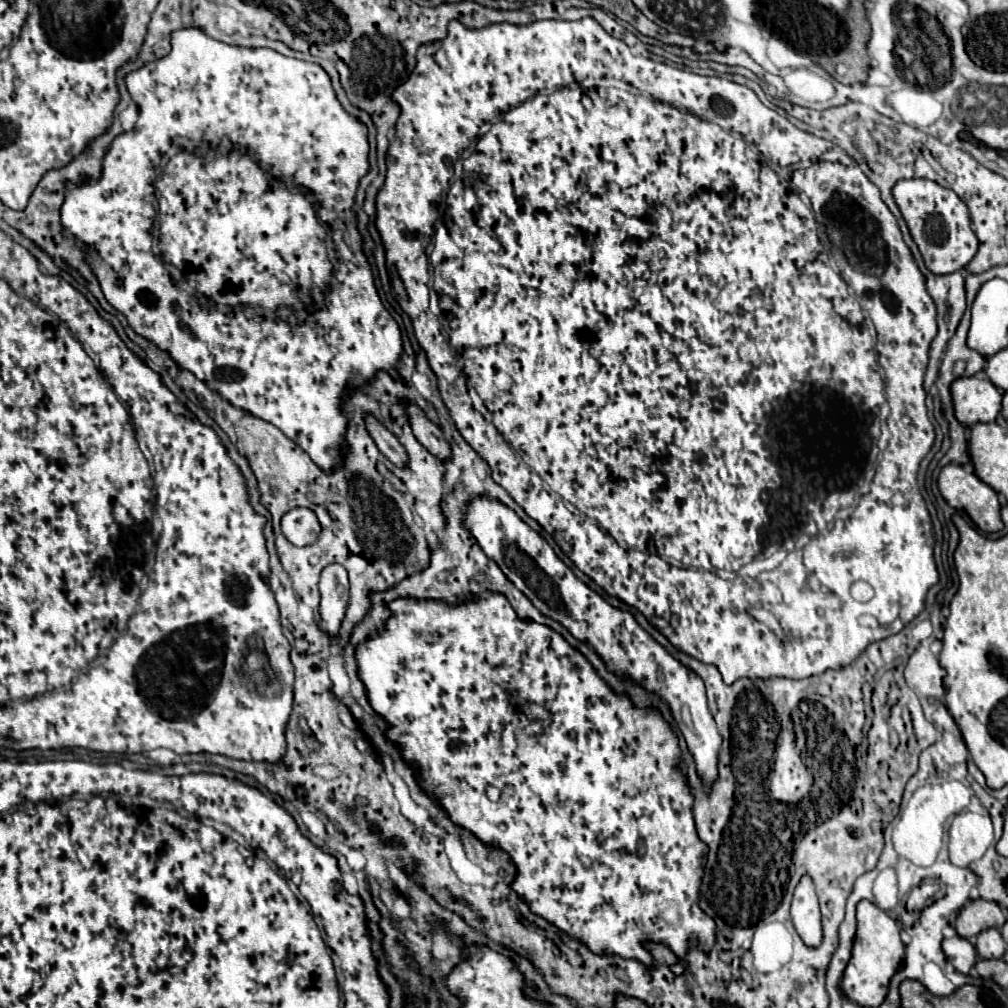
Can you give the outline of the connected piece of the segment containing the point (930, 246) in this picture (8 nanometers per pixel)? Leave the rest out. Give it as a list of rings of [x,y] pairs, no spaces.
[[[903,179],[895,183],[893,197],[931,273],[947,275],[963,269],[973,259],[973,255],[977,253],[979,241],[971,229],[969,209],[957,197],[957,193],[929,179]]]

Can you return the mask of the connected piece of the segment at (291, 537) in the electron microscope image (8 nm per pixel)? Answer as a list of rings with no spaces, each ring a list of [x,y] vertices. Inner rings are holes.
[[[297,507],[297,509],[291,509],[289,513],[283,515],[281,531],[289,543],[304,547],[317,541],[321,525],[319,525],[319,521],[311,509]]]

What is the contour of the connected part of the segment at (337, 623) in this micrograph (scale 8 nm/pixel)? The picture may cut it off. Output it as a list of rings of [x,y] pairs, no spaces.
[[[337,563],[327,565],[321,571],[319,591],[321,591],[319,629],[329,637],[337,637],[341,629],[341,621],[345,617],[347,601],[349,601],[349,581],[347,581],[345,567]]]

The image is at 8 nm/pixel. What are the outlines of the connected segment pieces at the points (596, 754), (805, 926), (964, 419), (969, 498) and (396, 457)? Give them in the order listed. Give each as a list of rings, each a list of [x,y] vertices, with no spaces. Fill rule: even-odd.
[[[493,593],[487,599],[475,597],[471,603],[461,603],[453,607],[441,601],[397,599],[389,603],[389,607],[393,615],[385,623],[383,633],[357,647],[355,653],[358,675],[365,683],[369,703],[375,713],[383,715],[385,721],[391,725],[387,737],[401,747],[403,759],[419,771],[417,779],[421,787],[443,805],[453,823],[473,831],[483,843],[497,845],[511,855],[517,867],[517,879],[511,887],[519,893],[519,897],[529,903],[531,911],[535,915],[541,915],[561,931],[569,933],[571,937],[583,941],[593,953],[613,953],[625,959],[637,959],[645,965],[651,965],[651,955],[641,945],[641,941],[645,939],[667,943],[677,957],[683,957],[691,943],[695,943],[701,951],[709,951],[715,943],[715,923],[701,911],[697,903],[699,879],[703,877],[703,859],[707,855],[707,847],[699,841],[695,831],[691,815],[693,795],[689,793],[683,773],[675,769],[679,761],[679,743],[665,719],[657,711],[635,709],[627,697],[615,695],[607,687],[607,683],[593,671],[589,661],[579,651],[571,649],[559,633],[533,621],[521,621],[503,595]],[[487,785],[495,785],[497,789],[501,789],[499,803],[491,803],[487,799]]]
[[[803,877],[795,889],[793,903],[791,903],[791,921],[807,947],[821,945],[823,941],[821,913],[819,913],[813,881],[809,877]]]
[[[983,375],[959,377],[951,383],[955,417],[963,425],[993,423],[1001,411],[999,389]]]
[[[945,465],[939,475],[939,491],[951,507],[963,509],[983,533],[995,533],[1003,529],[1001,505],[999,505],[997,493],[989,485],[985,485],[975,473],[965,471],[961,465]]]
[[[367,417],[365,421],[367,421],[367,431],[371,433],[371,437],[373,437],[373,441],[377,443],[379,451],[381,451],[389,461],[393,461],[393,465],[405,467],[405,461],[409,461],[409,457],[407,457],[403,445],[397,441],[397,437],[395,437],[391,431],[387,431],[375,417]]]

